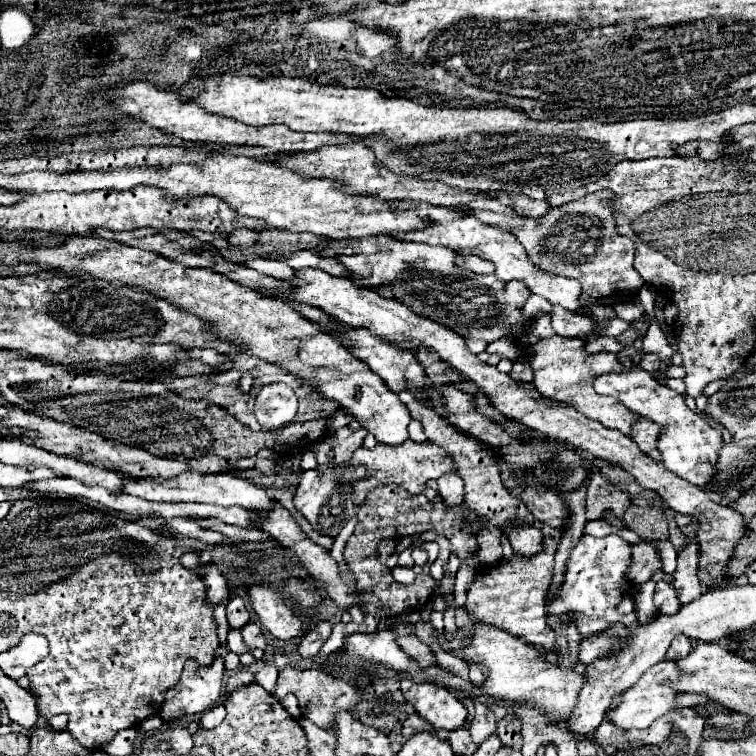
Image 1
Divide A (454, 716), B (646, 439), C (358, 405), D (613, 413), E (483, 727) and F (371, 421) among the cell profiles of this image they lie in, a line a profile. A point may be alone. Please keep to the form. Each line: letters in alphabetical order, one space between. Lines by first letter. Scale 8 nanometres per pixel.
A
B
C F
D
E

